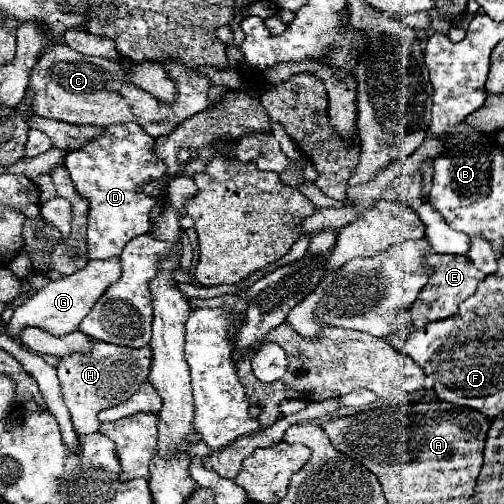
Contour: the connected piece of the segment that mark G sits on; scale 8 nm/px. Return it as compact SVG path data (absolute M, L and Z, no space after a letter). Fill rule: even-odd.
M120 257L114 259L98 259L98 261L88 261L88 265L72 275L66 275L58 281L50 281L44 289L40 289L34 297L30 297L24 305L16 307L14 317L8 325L8 335L20 343L18 335L24 327L28 325L40 325L52 335L66 335L78 329L80 321L88 315L88 311L94 307L94 303L102 297L102 293L120 279L122 275L122 263Z

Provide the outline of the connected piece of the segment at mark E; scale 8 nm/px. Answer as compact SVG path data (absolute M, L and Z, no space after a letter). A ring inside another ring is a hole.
M428 255L428 265L434 267L434 271L430 273L430 281L428 285L420 291L418 301L414 303L414 307L410 309L410 317L412 317L412 325L414 329L422 329L432 321L440 321L440 319L448 319L458 311L458 305L468 299L478 283L486 277L482 275L482 271L478 271L466 257L456 257L456 255Z

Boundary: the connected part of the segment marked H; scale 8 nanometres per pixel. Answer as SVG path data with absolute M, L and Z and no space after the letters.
M94 341L88 355L64 355L58 361L58 379L64 393L64 403L72 413L72 423L76 435L90 435L98 431L100 421L96 415L102 409L114 407L128 401L142 383L148 381L152 363L152 349L146 345L142 349L110 345L104 341Z

